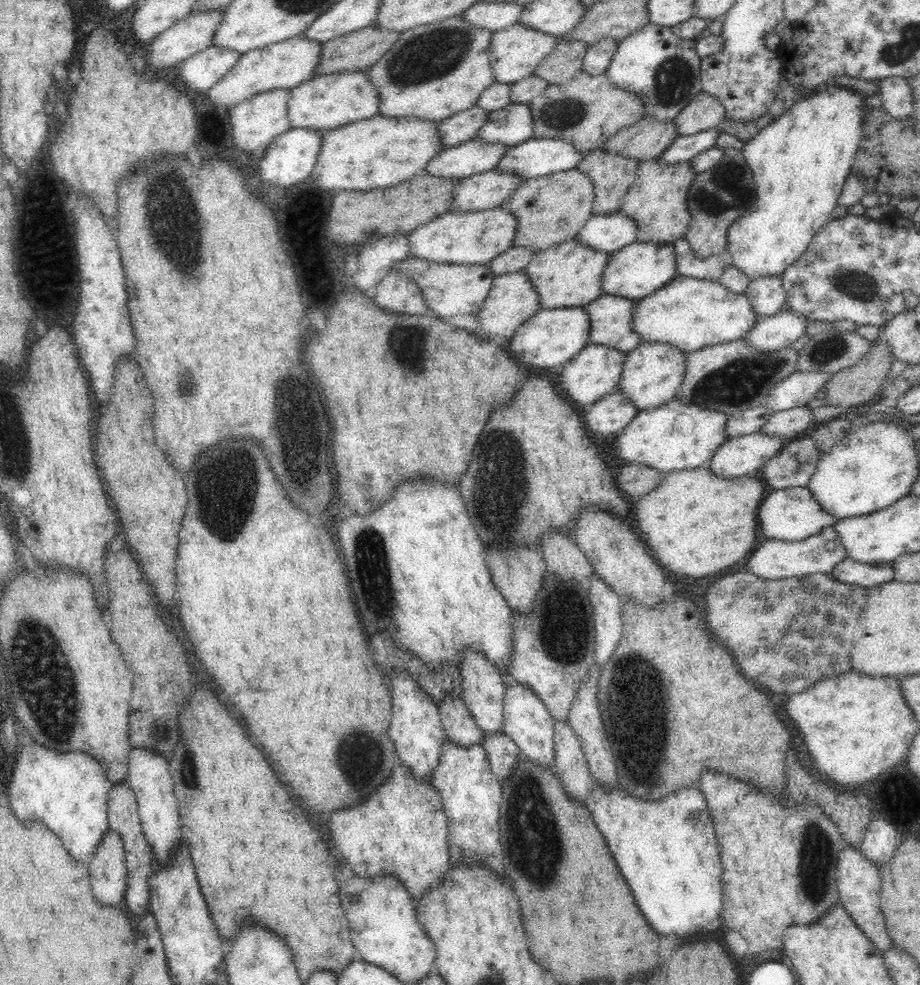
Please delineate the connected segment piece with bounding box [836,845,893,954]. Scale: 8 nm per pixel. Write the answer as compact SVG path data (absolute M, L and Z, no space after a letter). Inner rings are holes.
M845 846L839 851L836 868L836 881L839 890L839 902L850 919L856 923L861 932L872 942L873 948L883 954L892 948L891 938L887 934L885 918L882 914L879 898L881 891L880 867L867 860L861 851L853 846Z

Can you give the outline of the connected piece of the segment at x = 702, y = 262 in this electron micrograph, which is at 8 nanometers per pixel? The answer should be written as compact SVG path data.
M684 236L674 242L676 253L676 274L702 280L718 281L723 270L728 266L724 261L710 258L700 259L696 257L692 249L688 247L688 241Z

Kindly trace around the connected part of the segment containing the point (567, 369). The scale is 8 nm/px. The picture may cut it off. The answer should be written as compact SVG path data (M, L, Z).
M594 344L587 345L574 358L571 358L564 364L563 370L560 372L560 376L558 376L560 378L558 384L562 387L562 396L572 402L573 406L583 410L593 402L600 400L603 396L610 394L619 386L625 355L612 348Z

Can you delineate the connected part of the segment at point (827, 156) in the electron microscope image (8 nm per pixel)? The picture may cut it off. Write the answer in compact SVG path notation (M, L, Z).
M832 82L819 86L816 91L812 96L796 101L788 112L762 127L740 152L752 169L756 200L744 216L737 217L730 224L725 249L732 258L730 265L744 272L750 281L765 276L781 278L786 267L803 254L815 234L831 219L832 210L850 173L860 142L866 96L835 86Z

